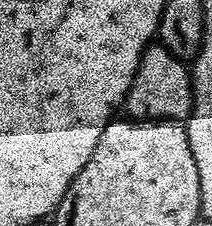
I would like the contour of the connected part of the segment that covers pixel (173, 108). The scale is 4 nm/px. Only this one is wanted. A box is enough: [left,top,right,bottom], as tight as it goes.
[125,45,195,124]

